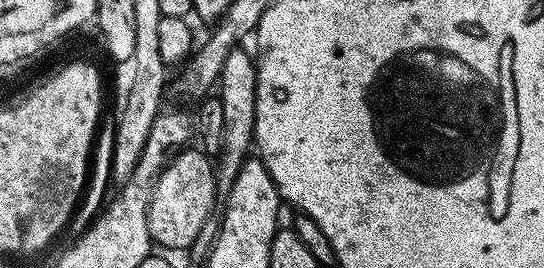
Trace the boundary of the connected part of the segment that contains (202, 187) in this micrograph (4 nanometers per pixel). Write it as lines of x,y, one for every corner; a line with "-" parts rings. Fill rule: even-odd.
182,148
166,164
151,195
150,235
158,246
161,244
165,249
188,250
195,243
199,231
203,231
203,223
214,216
213,204
219,201
214,162
200,148
191,148

